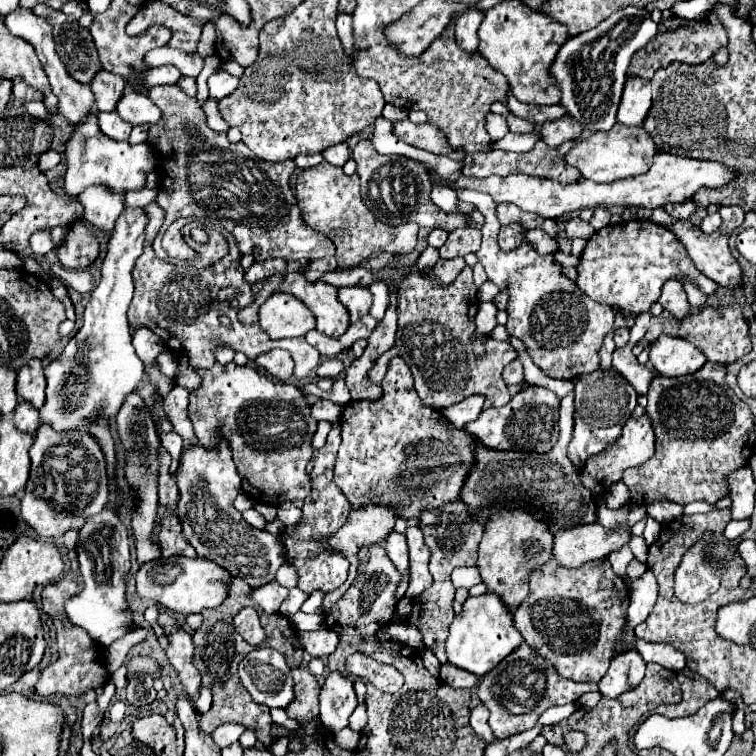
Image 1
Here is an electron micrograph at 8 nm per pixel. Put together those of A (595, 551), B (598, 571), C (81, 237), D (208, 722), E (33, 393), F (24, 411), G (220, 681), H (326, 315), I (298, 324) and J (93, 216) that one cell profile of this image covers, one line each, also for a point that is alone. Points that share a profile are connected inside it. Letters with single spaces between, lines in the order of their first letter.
A
B
C
D G
E
F
H
I
J

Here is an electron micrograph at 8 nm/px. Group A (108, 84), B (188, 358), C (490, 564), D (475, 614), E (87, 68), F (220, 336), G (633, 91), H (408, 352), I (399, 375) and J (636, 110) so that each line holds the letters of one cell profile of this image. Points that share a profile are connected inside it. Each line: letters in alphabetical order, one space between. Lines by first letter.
A
B F
C
D
E
G J
H
I

